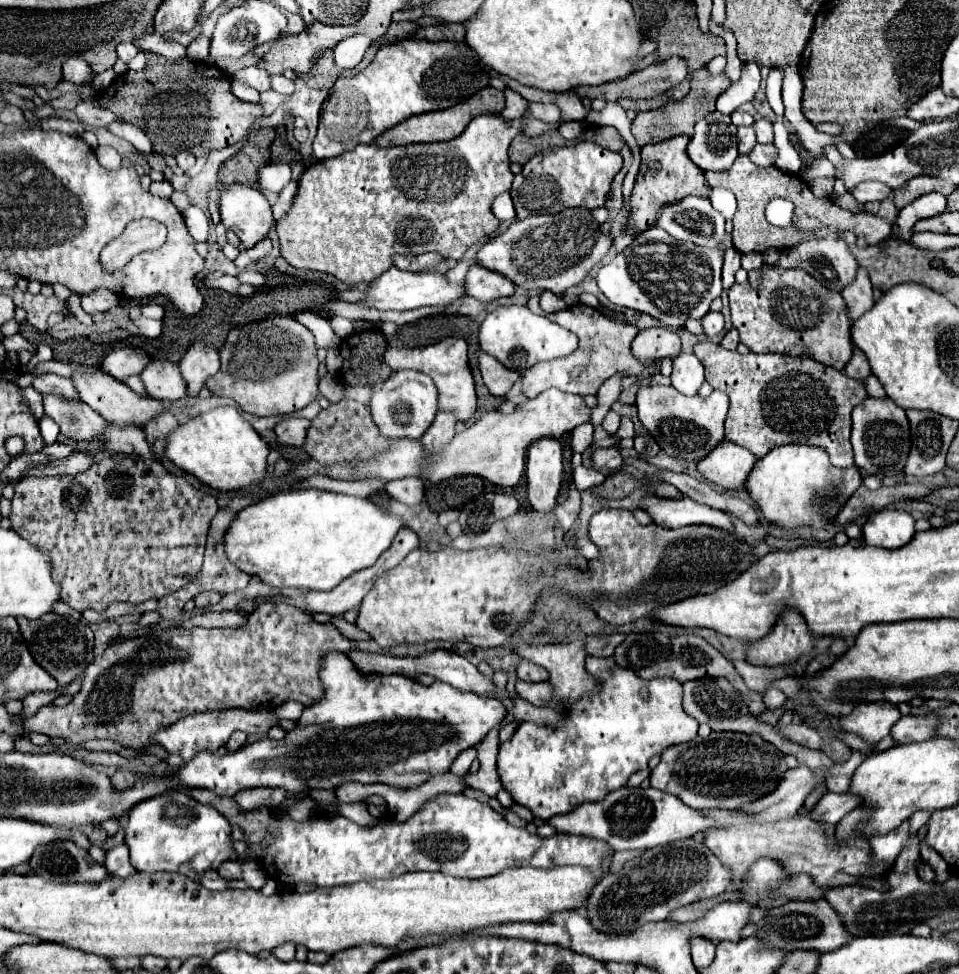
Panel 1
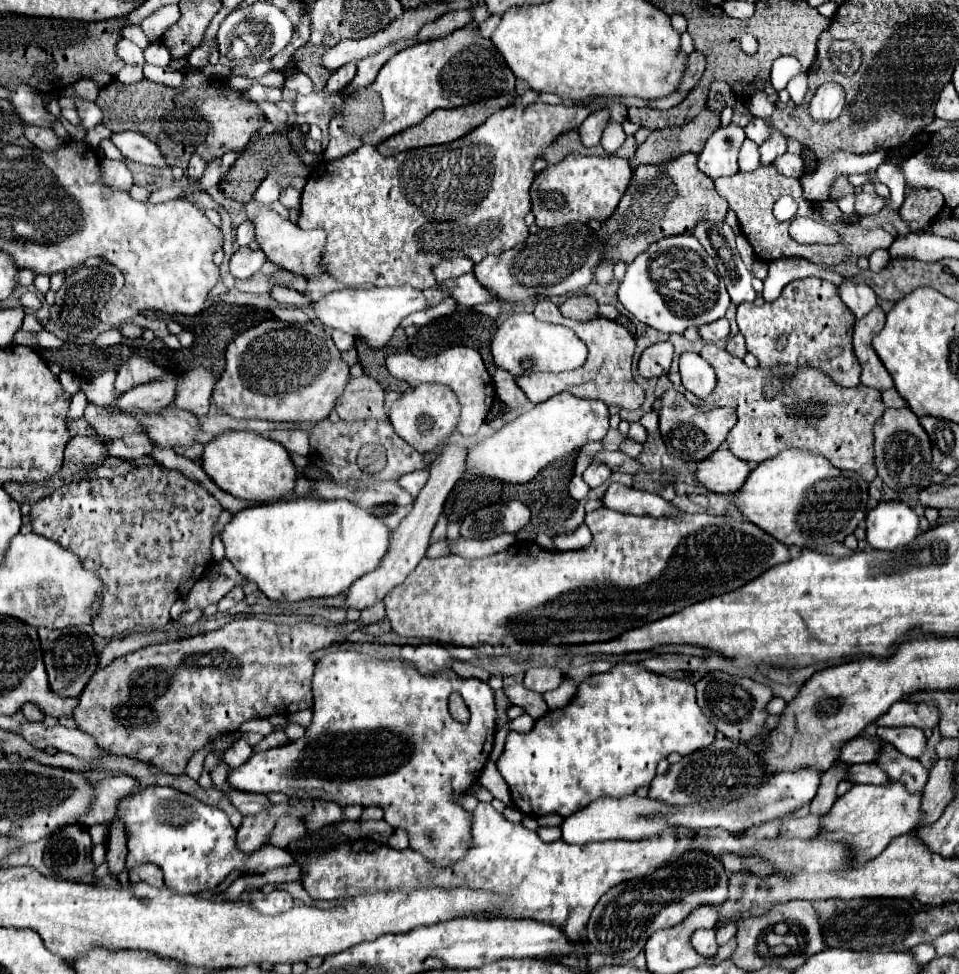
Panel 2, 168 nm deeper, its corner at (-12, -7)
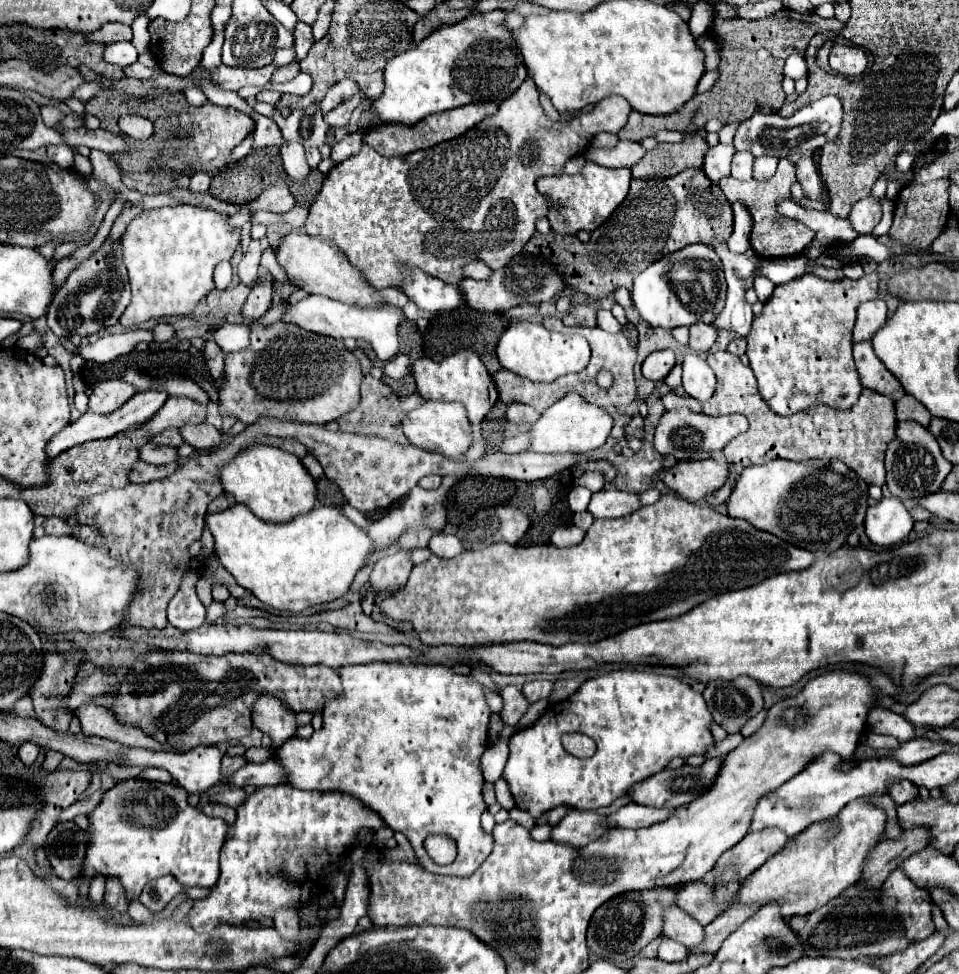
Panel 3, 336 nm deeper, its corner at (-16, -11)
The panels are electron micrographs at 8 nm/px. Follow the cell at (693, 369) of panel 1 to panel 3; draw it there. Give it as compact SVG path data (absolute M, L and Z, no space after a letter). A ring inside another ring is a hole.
M688 353L682 363L682 387L684 391L698 399L698 401L708 401L716 389L716 377L710 365L698 355L698 353Z

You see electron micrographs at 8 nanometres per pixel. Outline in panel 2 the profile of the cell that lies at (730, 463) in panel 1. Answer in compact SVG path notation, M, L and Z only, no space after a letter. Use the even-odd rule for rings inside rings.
M726 445L716 449L708 459L696 465L696 479L712 493L736 493L750 473L750 465L728 451Z

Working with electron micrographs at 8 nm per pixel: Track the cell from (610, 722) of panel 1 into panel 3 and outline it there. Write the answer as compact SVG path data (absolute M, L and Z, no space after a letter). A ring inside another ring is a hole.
M636 669L610 671L606 675L588 679L572 697L562 703L554 703L546 713L530 727L514 733L510 737L510 757L504 767L504 779L510 785L516 807L528 811L534 819L546 811L566 805L572 809L602 809L608 807L622 795L628 795L634 785L646 781L648 777L660 773L666 763L680 755L704 755L714 743L710 733L712 715L702 699L690 685L682 683L670 675L658 675ZM584 733L596 741L596 753L590 759L578 759L562 747L562 735Z

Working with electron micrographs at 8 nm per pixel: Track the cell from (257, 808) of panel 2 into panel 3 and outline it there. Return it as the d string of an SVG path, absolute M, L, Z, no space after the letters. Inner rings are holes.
M214 787L210 789L210 801L238 809L246 801L246 791L238 787Z

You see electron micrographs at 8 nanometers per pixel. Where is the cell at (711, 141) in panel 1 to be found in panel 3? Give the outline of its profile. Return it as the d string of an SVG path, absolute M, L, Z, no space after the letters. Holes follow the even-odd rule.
M714 145L708 149L706 157L704 157L704 173L710 181L718 183L724 177L730 177L730 169L732 169L732 157L736 153L734 145Z

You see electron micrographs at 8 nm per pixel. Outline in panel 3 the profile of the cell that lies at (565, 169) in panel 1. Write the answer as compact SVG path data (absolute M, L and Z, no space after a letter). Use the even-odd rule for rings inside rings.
M586 161L580 173L576 175L556 175L556 177L540 177L536 181L538 193L548 197L548 221L552 231L556 233L578 233L582 229L594 231L600 227L612 211L622 203L622 199L628 195L630 189L630 169L608 169L602 165L596 165L592 161Z

